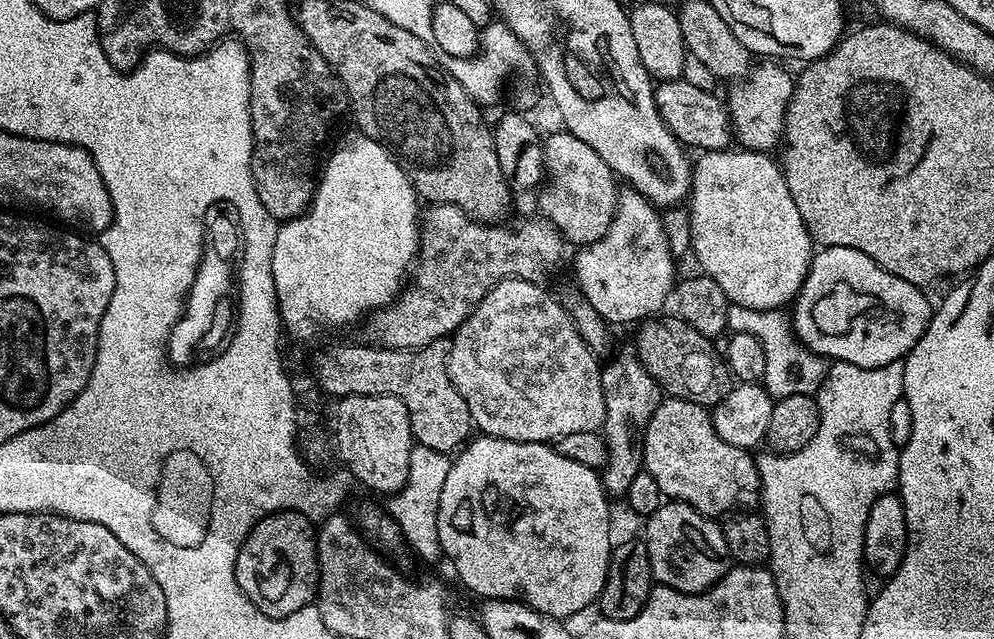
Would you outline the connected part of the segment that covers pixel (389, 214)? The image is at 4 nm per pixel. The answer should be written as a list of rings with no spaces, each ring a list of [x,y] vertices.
[[[355,134],[356,136],[352,136],[348,141],[345,142],[344,145],[341,146],[340,149],[337,150],[336,153],[333,154],[332,157],[328,160],[328,165],[323,165],[322,171],[318,176],[318,183],[316,186],[316,192],[312,195],[312,203],[308,205],[307,210],[302,213],[301,216],[296,216],[293,220],[283,221],[277,227],[276,237],[274,238],[274,254],[272,255],[272,277],[274,278],[274,290],[276,291],[276,305],[280,308],[280,323],[282,325],[283,331],[285,333],[288,332],[293,336],[296,340],[312,340],[316,335],[319,334],[323,328],[340,328],[343,324],[356,324],[365,319],[369,314],[376,312],[380,308],[386,308],[392,305],[396,301],[396,297],[400,295],[402,289],[406,284],[406,277],[409,275],[410,269],[413,267],[414,261],[417,259],[418,253],[420,251],[420,226],[422,223],[421,217],[418,215],[418,208],[416,212],[416,204],[418,205],[418,197],[414,189],[412,189],[412,184],[408,180],[408,175],[400,169],[400,163],[396,161],[396,157],[392,155],[388,149],[384,148],[378,142],[374,142],[370,137],[363,134]]]

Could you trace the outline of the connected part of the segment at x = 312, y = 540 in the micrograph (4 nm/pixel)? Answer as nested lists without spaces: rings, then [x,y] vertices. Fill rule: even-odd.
[[[275,512],[252,527],[238,550],[236,577],[246,598],[250,598],[262,614],[281,620],[317,599],[320,563],[316,533],[313,521],[307,520],[300,512]]]

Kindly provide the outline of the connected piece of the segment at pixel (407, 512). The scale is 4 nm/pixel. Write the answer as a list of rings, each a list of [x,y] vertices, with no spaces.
[[[416,444],[410,450],[410,474],[406,478],[406,486],[391,493],[389,500],[392,501],[386,504],[388,515],[394,518],[394,522],[400,528],[403,543],[409,544],[428,564],[436,564],[444,556],[442,542],[438,538],[438,502],[442,502],[442,486],[446,486],[446,474],[450,474],[452,461],[453,457],[449,453],[430,450],[430,446]]]

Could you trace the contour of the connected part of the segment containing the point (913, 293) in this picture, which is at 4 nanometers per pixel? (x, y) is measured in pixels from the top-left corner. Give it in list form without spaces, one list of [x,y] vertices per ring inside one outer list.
[[[846,246],[821,247],[812,257],[812,265],[794,301],[795,338],[809,351],[832,362],[877,368],[903,360],[932,320],[933,305],[928,305],[927,298],[920,292],[923,291],[917,285],[879,268],[873,260],[866,258],[866,254],[862,254],[862,250]]]

